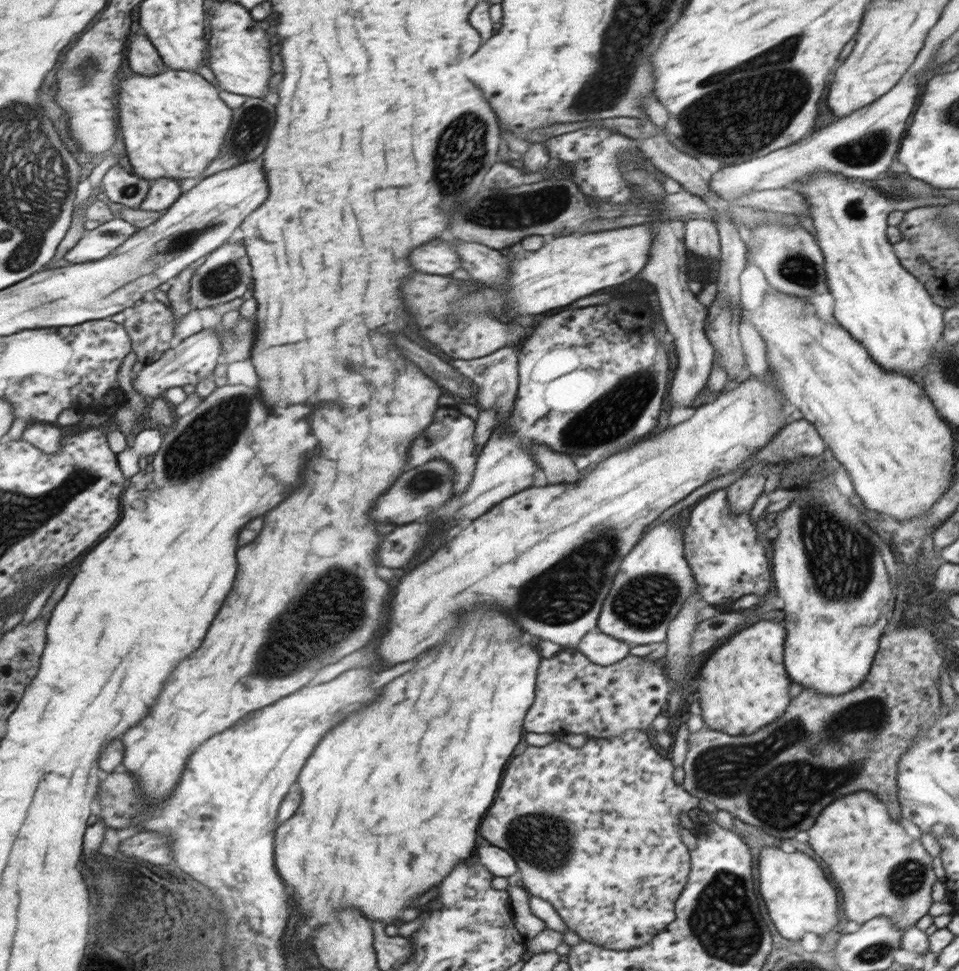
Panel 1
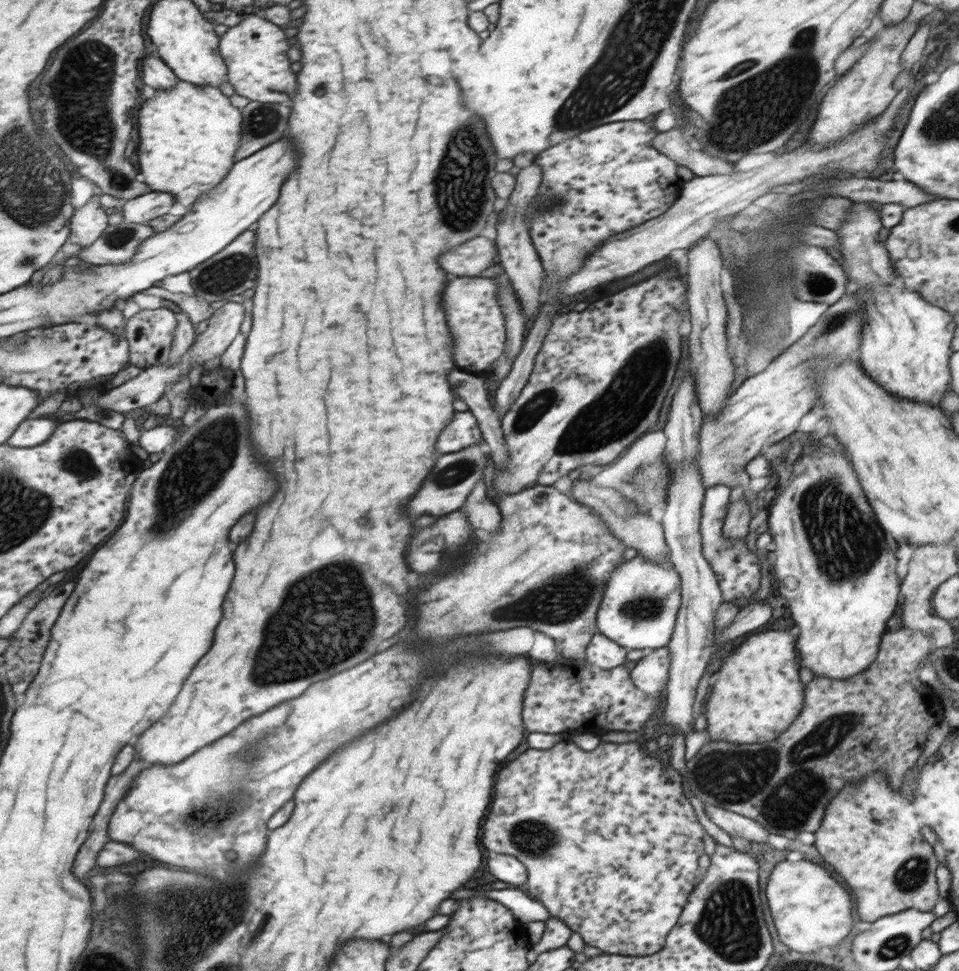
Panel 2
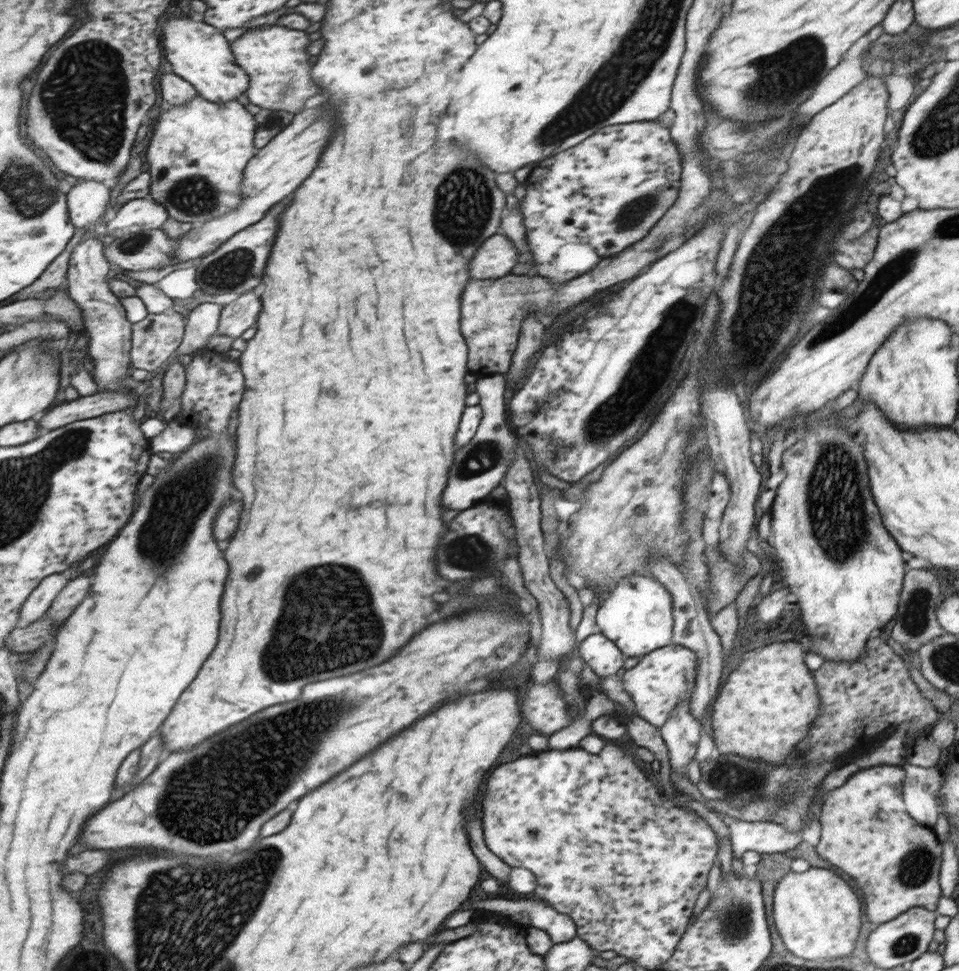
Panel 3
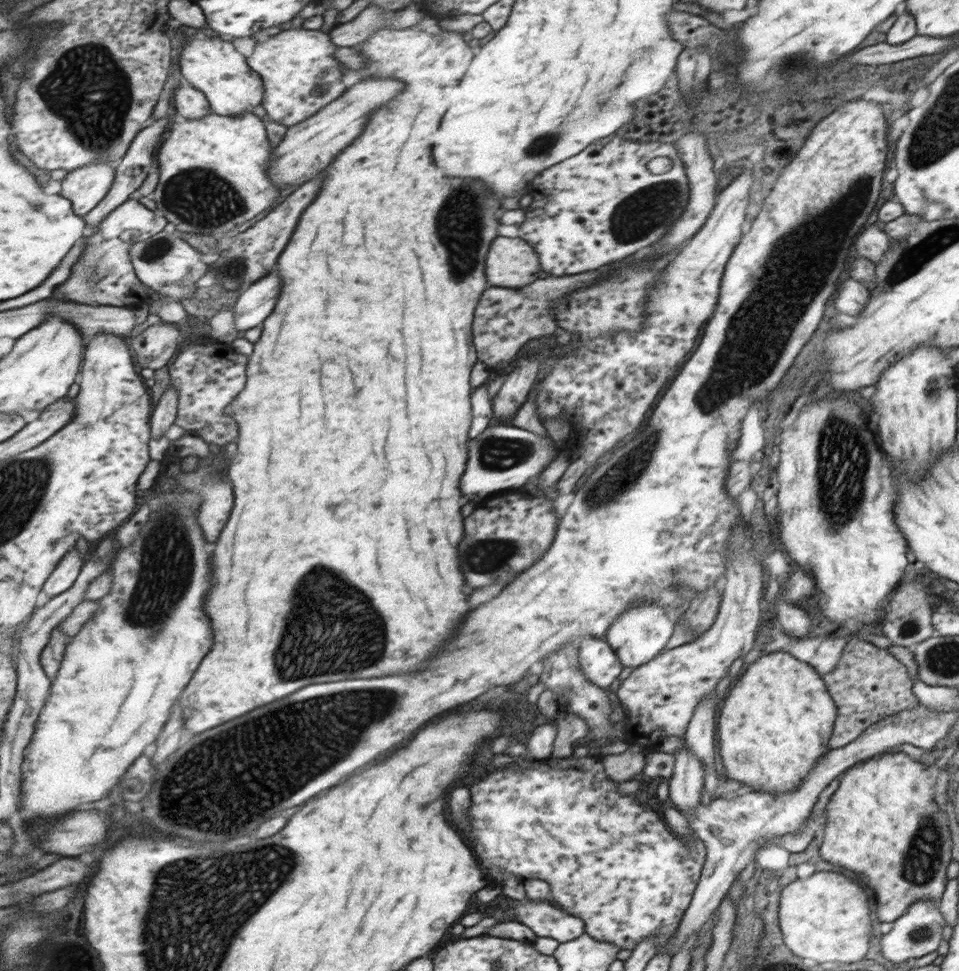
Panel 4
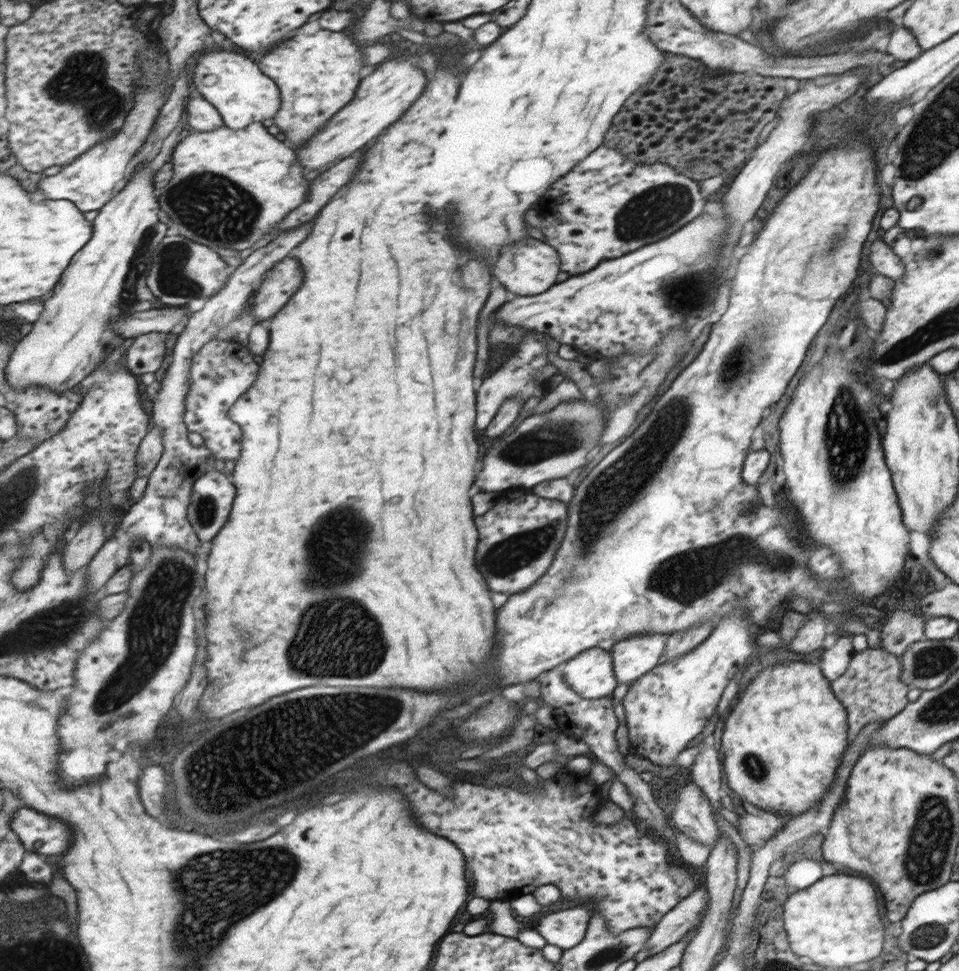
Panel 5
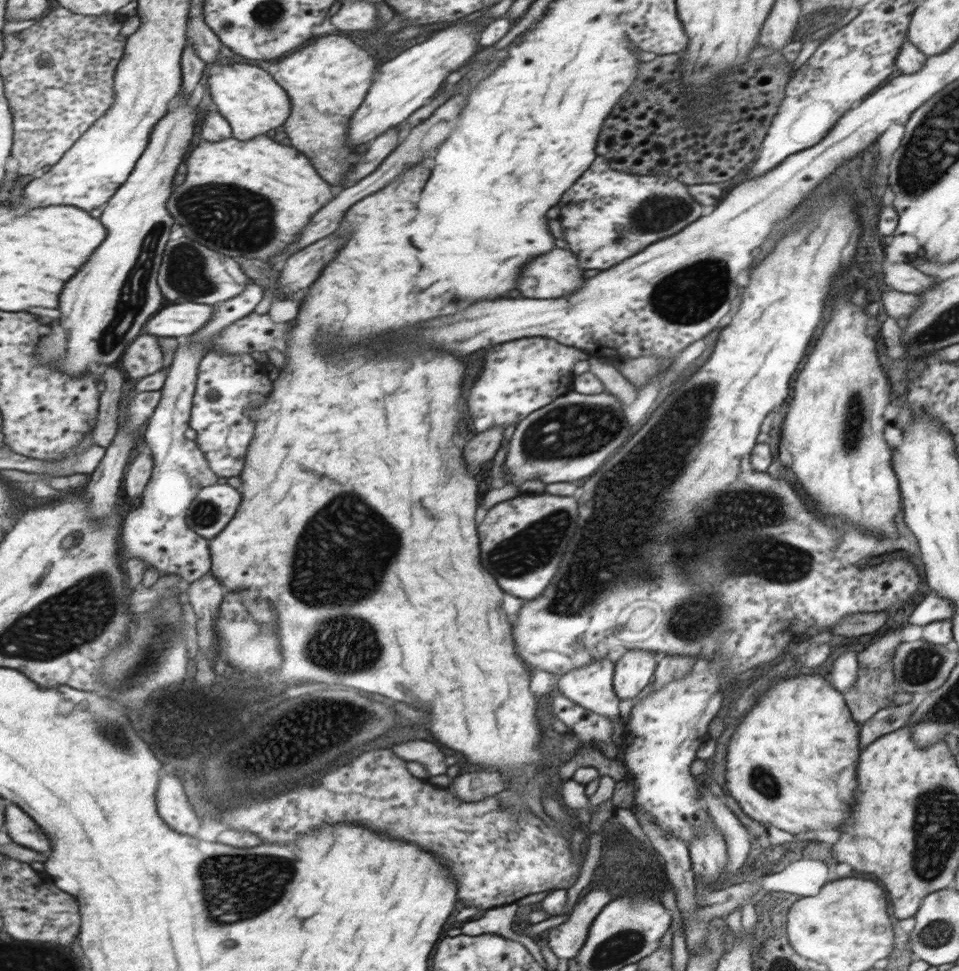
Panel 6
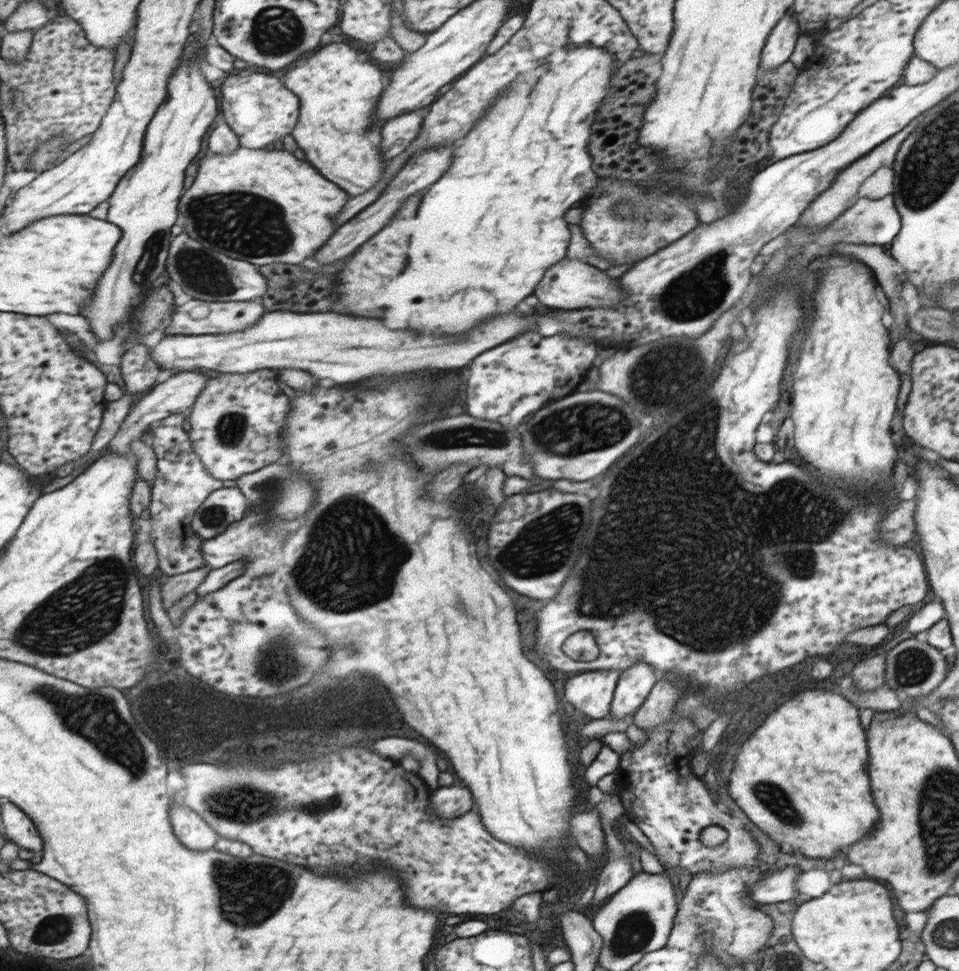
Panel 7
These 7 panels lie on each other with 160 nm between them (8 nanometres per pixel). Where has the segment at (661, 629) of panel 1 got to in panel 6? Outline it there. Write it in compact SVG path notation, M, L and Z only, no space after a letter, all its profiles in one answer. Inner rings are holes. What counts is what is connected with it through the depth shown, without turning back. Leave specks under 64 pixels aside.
M632 649L615 663L614 692L619 699L636 698L653 680L660 655L650 651Z

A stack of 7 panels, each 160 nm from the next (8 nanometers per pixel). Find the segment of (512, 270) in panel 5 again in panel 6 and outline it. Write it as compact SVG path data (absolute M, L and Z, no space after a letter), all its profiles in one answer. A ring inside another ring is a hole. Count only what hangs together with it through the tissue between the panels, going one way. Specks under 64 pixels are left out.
M554 247L524 268L518 290L526 298L560 298L584 284L584 269L568 249Z

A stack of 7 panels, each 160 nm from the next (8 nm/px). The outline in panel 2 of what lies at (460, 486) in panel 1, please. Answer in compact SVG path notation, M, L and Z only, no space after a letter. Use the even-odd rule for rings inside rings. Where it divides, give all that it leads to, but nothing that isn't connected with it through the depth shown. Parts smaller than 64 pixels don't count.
M455 411L452 422L440 433L436 450L438 455L464 451L483 440L477 418L468 411ZM483 480L471 490L471 494L467 496L459 510L468 516L468 522L479 533L494 535L500 529L502 514L500 514L496 503L487 499L486 485Z

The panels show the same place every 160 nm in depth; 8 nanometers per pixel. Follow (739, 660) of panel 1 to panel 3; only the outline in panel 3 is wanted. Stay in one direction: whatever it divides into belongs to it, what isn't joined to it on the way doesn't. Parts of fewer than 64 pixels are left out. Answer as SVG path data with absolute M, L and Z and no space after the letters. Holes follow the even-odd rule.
M797 639L790 641L766 642L759 649L742 656L740 665L728 674L712 704L712 734L714 744L720 754L738 754L749 760L764 760L770 764L784 764L794 746L806 738L813 722L819 716L820 695L815 676L804 662L806 650Z

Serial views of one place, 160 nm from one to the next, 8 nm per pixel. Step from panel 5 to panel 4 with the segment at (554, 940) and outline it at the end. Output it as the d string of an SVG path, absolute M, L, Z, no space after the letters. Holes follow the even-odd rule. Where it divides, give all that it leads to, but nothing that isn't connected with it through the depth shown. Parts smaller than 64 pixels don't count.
M514 876L506 878L504 894L518 900L516 920L531 928L538 937L554 938L559 943L566 943L585 933L585 922L581 918L566 914L553 902L528 900L522 884L518 884Z

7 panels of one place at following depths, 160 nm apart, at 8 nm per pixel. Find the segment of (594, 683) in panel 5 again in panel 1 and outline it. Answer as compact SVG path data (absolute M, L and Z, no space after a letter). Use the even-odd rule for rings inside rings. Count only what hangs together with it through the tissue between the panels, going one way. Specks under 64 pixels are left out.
M593 630L583 636L574 650L584 654L594 664L610 666L629 656L631 645L620 639Z

